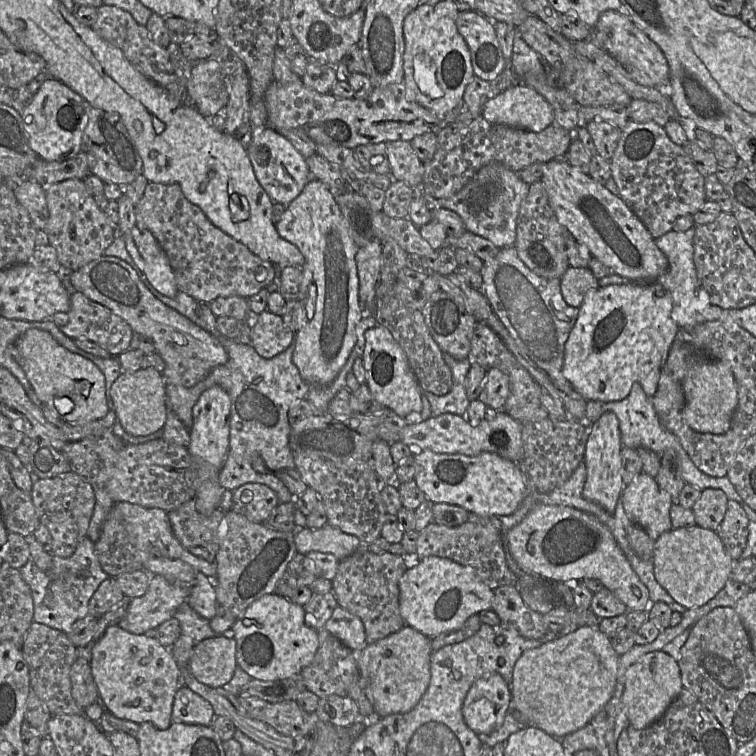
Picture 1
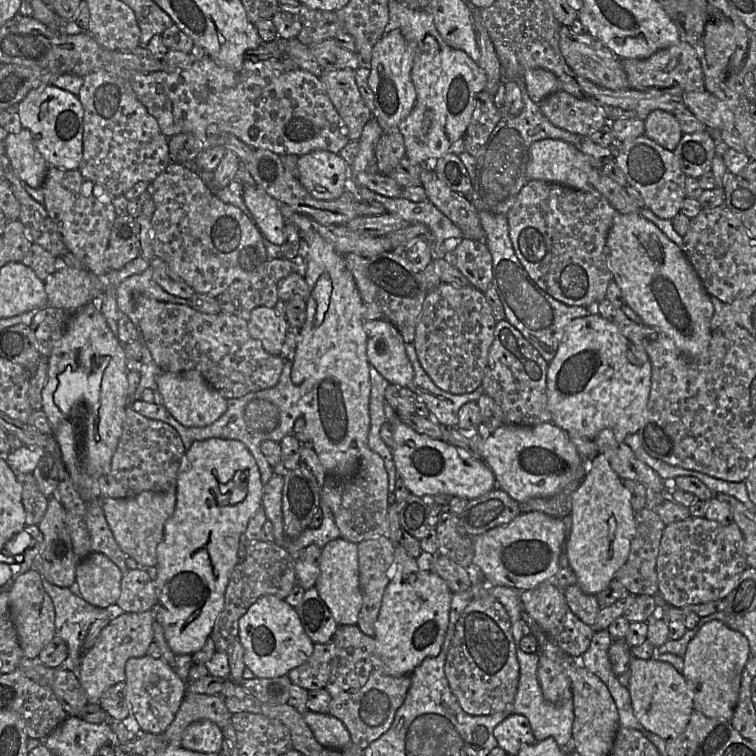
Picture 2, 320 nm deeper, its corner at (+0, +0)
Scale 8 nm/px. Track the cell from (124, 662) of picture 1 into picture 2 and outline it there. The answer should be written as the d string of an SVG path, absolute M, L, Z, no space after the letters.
M149 655L133 657L125 664L126 699L130 715L135 719L141 731L161 734L173 722L180 705L187 694L188 680L182 680L162 658Z

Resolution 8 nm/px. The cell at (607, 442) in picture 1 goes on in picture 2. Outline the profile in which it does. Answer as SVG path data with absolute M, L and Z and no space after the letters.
M602 453L590 461L583 481L573 493L570 515L572 525L568 537L565 537L564 551L569 565L576 575L576 584L584 593L595 596L610 584L617 570L627 561L631 542L636 532L635 511L631 506L629 492L624 487L623 480L612 469Z

